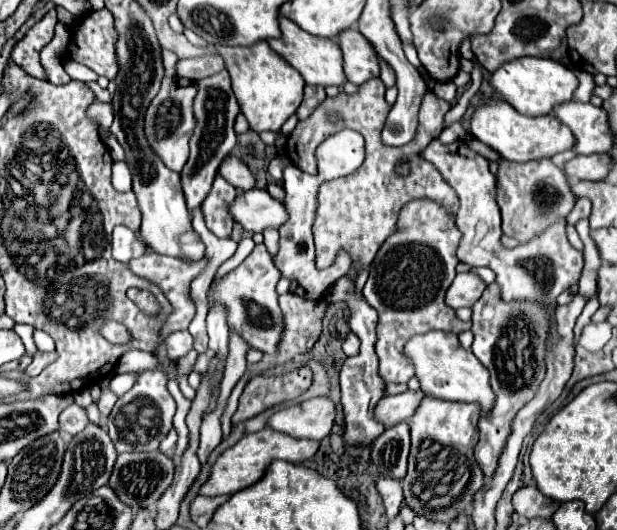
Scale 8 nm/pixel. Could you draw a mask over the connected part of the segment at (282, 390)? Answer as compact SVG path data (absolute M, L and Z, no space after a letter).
M306 367L276 377L272 375L254 377L254 381L248 381L248 385L240 395L240 405L232 417L232 423L246 421L252 415L258 415L260 411L276 403L302 395L310 387L310 383L312 383L312 371Z

